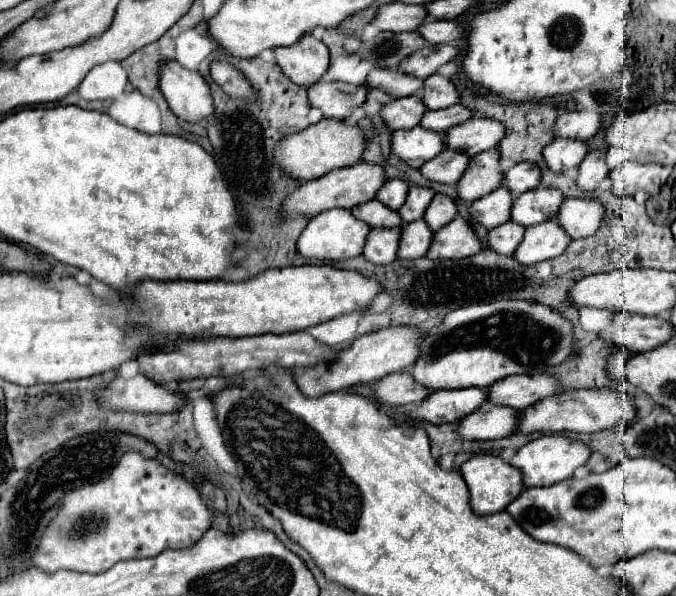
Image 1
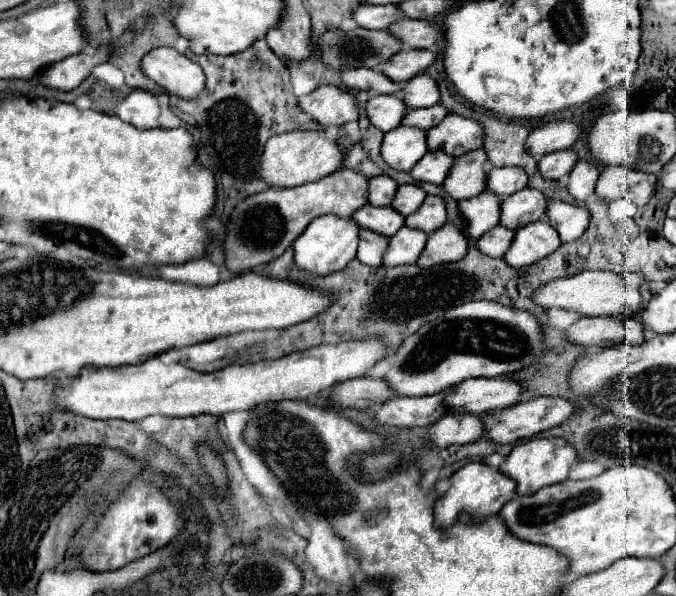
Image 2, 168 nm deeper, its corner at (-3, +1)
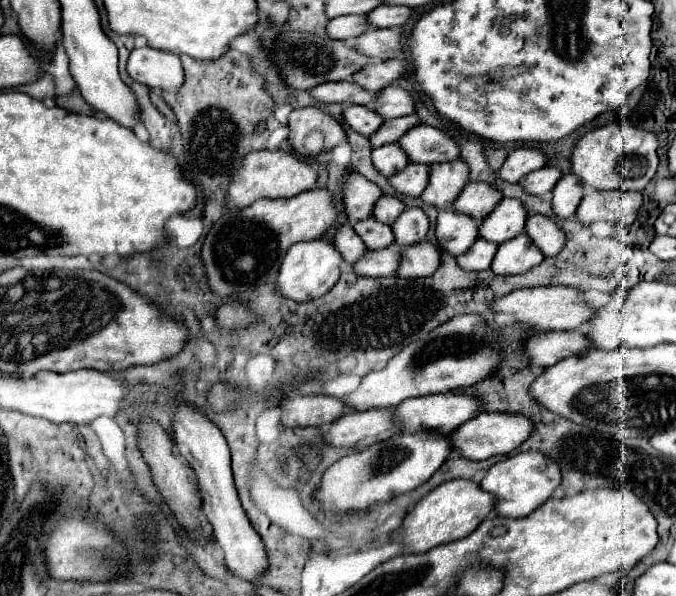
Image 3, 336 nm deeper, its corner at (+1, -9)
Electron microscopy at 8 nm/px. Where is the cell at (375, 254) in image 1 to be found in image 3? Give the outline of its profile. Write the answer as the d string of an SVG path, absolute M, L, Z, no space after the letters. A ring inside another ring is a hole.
M344 225L336 231L334 245L342 253L344 261L350 265L354 263L354 259L360 259L360 255L364 255L364 251L368 251L368 247L364 247L364 241L354 233L354 229L350 225Z

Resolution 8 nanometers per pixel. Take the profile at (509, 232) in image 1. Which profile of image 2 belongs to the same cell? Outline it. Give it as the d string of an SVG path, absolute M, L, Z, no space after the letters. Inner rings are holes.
M496 225L494 229L490 229L486 235L478 239L476 247L488 257L502 257L510 247L512 237L514 237L514 231L504 229L502 225Z

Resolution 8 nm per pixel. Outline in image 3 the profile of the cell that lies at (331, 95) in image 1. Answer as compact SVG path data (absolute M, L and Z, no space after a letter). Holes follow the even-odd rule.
M310 105L294 109L288 117L290 143L301 157L315 157L320 152L346 141L344 127L326 111Z

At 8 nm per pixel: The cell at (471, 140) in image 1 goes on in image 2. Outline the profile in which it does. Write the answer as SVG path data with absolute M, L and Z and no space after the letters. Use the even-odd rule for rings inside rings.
M450 113L444 117L444 121L426 131L426 141L430 151L458 155L458 151L466 153L472 149L480 149L484 143L484 135L480 133L476 121Z

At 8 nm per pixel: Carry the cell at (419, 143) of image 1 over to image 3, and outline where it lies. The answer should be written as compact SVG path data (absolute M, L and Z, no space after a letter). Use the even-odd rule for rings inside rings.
M390 143L372 151L372 163L382 175L392 177L396 171L402 171L404 165L410 163L410 159L408 155L404 155L404 149L400 149L398 143Z

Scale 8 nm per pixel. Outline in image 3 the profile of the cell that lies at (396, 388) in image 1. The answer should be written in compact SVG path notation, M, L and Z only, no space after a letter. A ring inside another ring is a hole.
M322 393L316 395L296 395L280 403L282 407L282 425L286 427L320 427L334 423L340 415L350 411L348 403L338 397L328 397Z

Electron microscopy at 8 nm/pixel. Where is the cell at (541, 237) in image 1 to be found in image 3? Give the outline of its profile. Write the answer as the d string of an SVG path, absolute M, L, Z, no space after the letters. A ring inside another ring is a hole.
M520 233L518 237L498 245L496 257L492 261L492 271L496 275L518 275L518 273L530 271L542 261L544 261L544 255L540 255L540 249L536 249L536 243L532 243L528 235Z

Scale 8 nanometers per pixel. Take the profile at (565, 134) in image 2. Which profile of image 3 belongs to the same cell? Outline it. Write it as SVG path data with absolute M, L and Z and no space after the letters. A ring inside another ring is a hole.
M518 147L508 155L508 159L500 167L498 175L504 181L516 183L522 177L526 177L528 173L532 173L544 165L546 165L546 153L544 151L540 151L536 147Z

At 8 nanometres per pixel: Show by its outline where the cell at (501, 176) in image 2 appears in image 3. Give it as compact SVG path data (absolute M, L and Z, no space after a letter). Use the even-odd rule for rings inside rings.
M468 183L468 187L464 187L460 197L454 201L454 209L482 221L502 197L502 191L490 183Z

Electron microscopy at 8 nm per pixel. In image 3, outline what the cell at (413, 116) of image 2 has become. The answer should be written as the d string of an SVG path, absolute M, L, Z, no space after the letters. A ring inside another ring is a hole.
M414 113L414 115L408 115L408 117L398 117L398 119L388 119L384 121L384 125L376 131L376 135L370 137L370 143L372 147L380 147L380 145L386 145L386 143L396 143L406 131L410 131L412 127L420 125L420 117Z

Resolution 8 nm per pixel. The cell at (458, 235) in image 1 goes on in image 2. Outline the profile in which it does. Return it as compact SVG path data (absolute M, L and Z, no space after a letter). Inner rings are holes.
M442 225L440 229L428 235L426 247L420 253L416 265L432 267L456 259L460 261L460 257L464 257L464 251L468 251L468 243L462 231L456 229L454 225Z

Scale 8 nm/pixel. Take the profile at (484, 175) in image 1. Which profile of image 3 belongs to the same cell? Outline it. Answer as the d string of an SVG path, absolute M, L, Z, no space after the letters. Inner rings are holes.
M462 159L430 165L430 181L422 201L434 207L452 207L456 195L468 185L468 165Z

